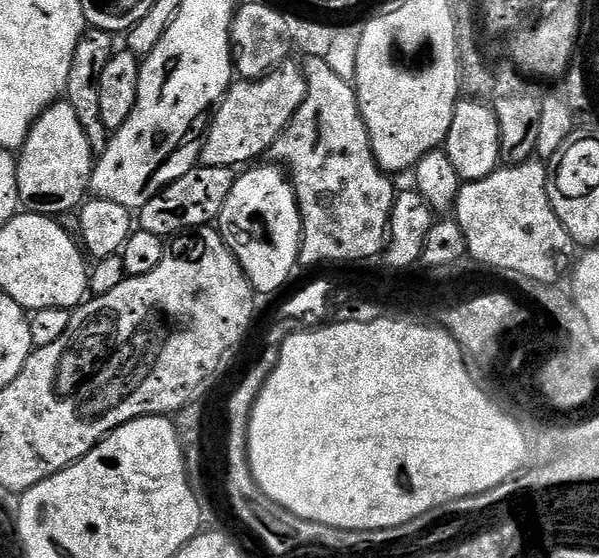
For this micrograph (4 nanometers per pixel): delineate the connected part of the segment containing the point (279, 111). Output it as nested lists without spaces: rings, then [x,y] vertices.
[[[292,61],[260,79],[234,82],[208,120],[209,132],[201,143],[200,166],[237,169],[260,160],[257,158],[264,151],[266,154],[273,142],[285,132],[285,126],[293,119],[304,96],[304,70]]]

